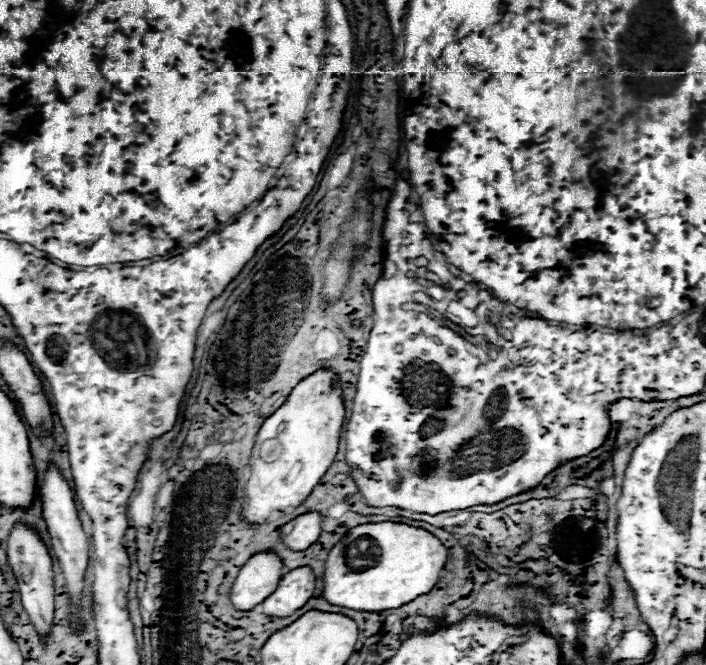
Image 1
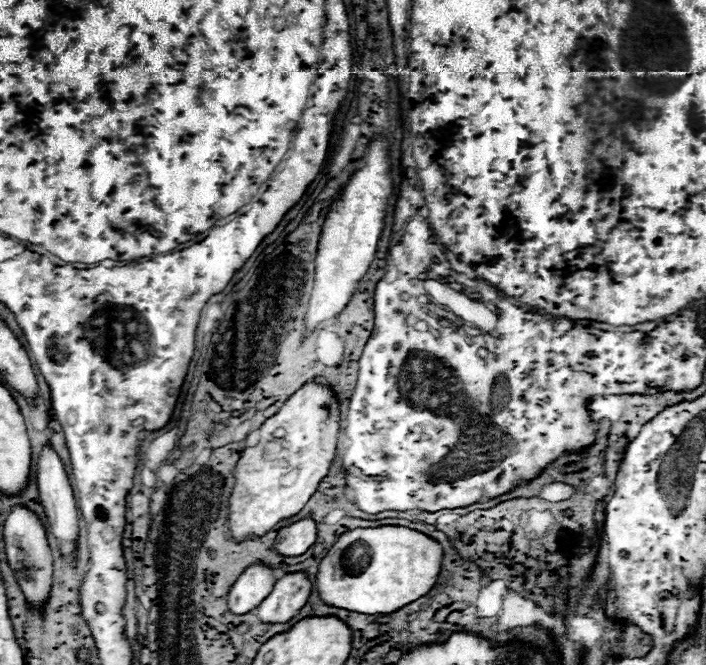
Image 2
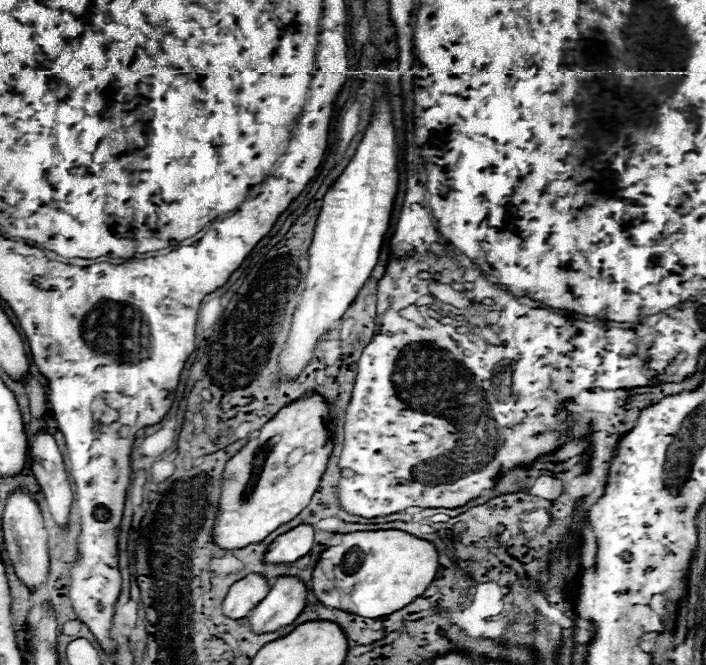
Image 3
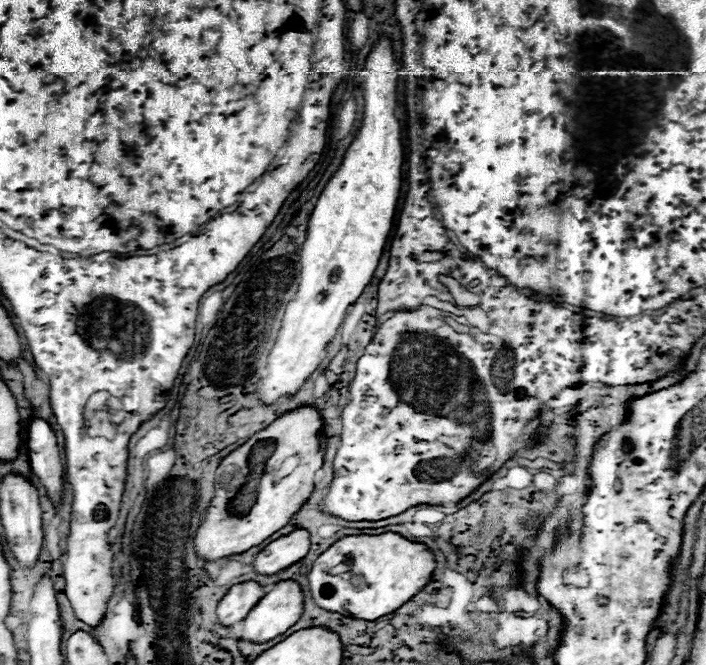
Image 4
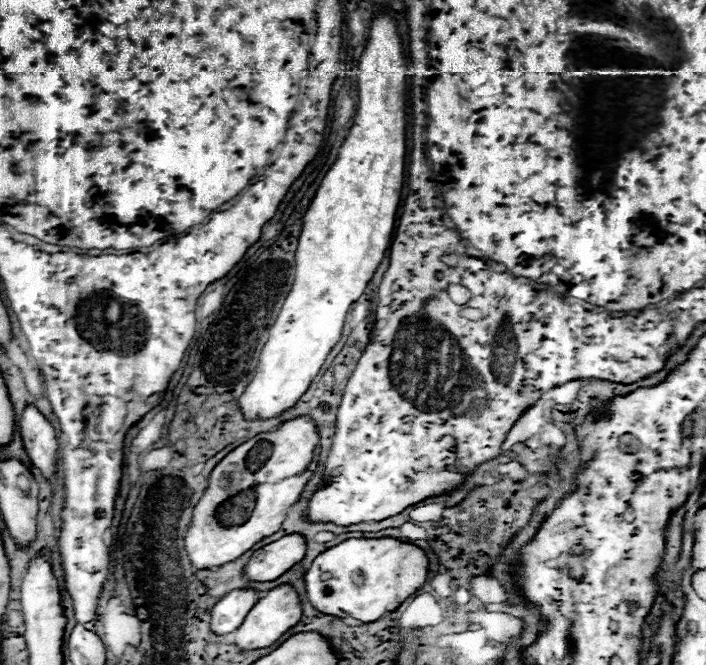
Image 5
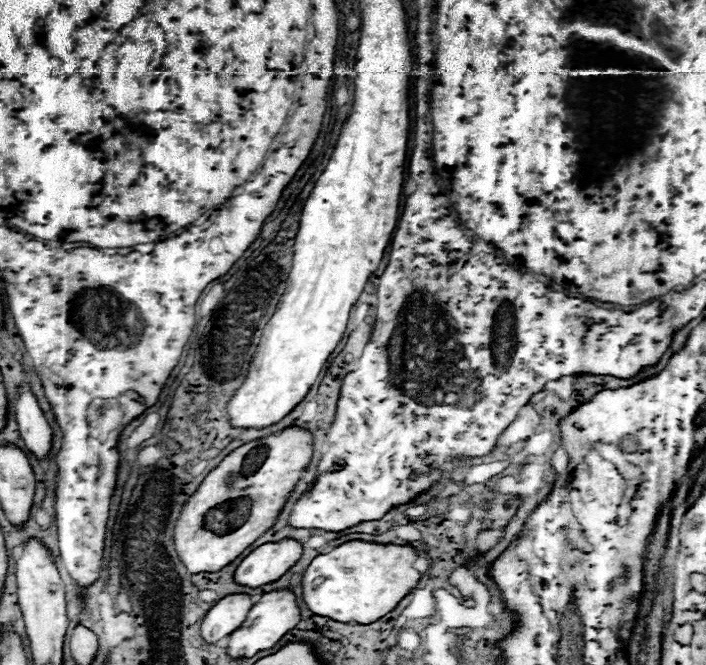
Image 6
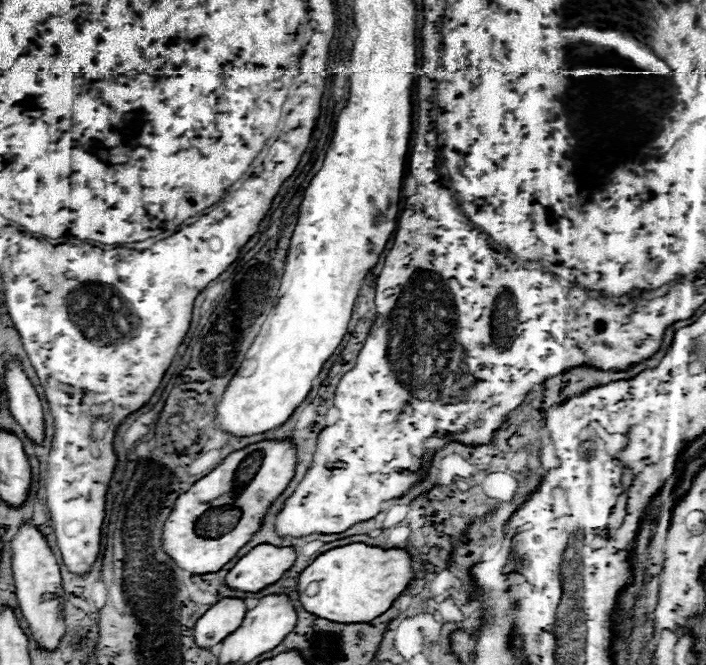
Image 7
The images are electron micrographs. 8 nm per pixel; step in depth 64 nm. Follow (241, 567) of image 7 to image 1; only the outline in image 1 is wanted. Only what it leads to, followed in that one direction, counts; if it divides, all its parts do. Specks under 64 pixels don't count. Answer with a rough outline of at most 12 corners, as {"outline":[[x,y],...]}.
{"outline":[[306,512],[282,526],[292,550],[306,550],[322,532],[322,516]]}

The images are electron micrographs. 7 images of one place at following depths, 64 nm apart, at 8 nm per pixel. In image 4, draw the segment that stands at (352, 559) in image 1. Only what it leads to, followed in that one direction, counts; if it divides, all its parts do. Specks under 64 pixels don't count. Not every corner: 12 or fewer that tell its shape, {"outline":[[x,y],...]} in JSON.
{"outline":[[344,536],[308,574],[320,608],[378,620],[432,580],[426,544]]}

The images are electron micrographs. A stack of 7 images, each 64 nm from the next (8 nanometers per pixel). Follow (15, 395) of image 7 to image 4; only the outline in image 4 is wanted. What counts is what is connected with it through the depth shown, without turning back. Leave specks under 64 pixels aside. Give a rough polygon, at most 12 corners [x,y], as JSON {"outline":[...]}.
{"outline":[[44,420],[28,428],[28,458],[58,508],[64,464],[54,430]]}

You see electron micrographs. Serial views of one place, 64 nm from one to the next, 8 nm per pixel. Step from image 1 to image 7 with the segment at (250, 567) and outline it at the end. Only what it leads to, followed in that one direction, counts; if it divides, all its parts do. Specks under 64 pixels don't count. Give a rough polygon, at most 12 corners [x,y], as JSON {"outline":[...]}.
{"outline":[[224,598],[194,626],[200,648],[212,648],[246,616],[246,600]]}

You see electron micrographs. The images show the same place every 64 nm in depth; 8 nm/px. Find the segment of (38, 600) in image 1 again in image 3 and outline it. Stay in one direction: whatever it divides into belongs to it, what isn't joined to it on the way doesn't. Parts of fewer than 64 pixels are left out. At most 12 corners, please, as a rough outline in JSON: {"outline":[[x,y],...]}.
{"outline":[[26,490],[2,516],[6,552],[30,592],[48,580],[48,534]]}

